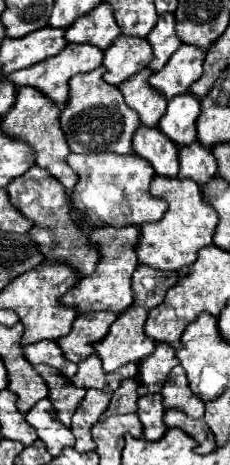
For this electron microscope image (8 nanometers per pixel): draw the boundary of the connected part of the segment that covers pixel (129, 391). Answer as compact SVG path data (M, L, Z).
M124 380L120 388L112 394L112 400L106 408L106 412L100 416L100 420L106 420L112 414L132 414L136 412L136 400L138 400L138 380Z

